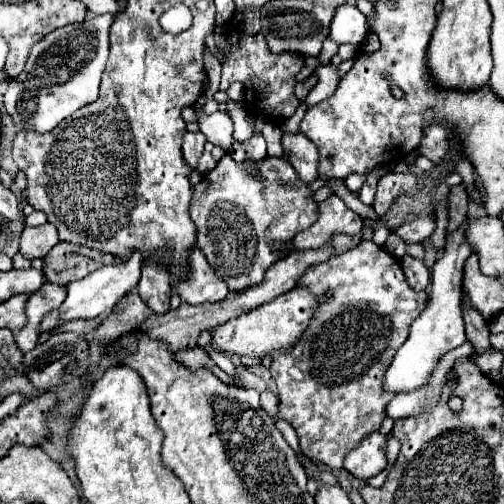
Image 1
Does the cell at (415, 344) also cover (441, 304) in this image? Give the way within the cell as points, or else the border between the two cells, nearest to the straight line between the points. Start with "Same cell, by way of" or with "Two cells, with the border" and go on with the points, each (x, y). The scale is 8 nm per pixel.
Same cell, by way of (434, 336)

